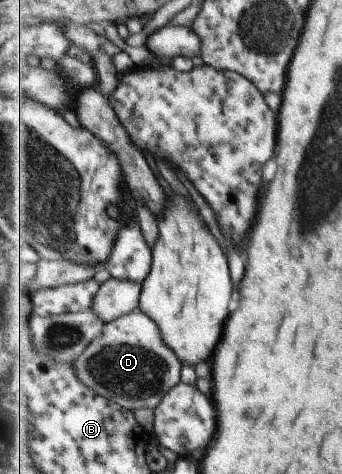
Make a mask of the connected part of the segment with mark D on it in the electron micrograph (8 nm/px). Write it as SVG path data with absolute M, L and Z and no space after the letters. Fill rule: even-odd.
M140 308L107 323L103 335L98 337L74 364L81 381L98 394L131 411L140 410L140 408L156 410L164 402L168 392L174 390L182 382L182 368L184 368L180 357L169 344L166 344L160 325Z

